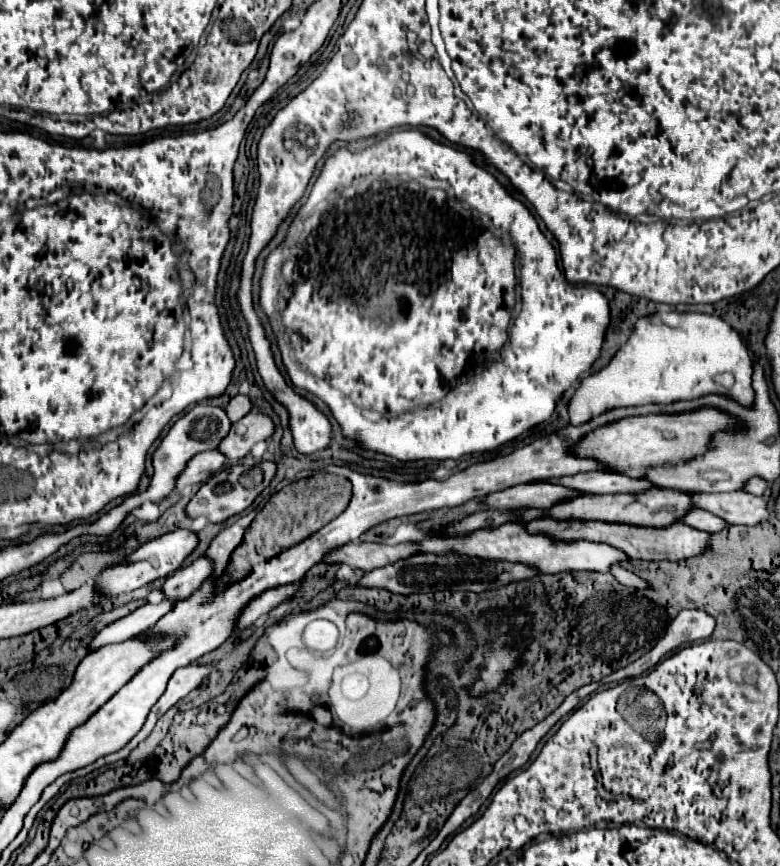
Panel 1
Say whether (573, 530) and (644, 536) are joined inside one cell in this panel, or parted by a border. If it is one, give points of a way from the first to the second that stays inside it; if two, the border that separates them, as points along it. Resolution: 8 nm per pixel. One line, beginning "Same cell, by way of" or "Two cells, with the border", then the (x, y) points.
Same cell, by way of (609, 531)

